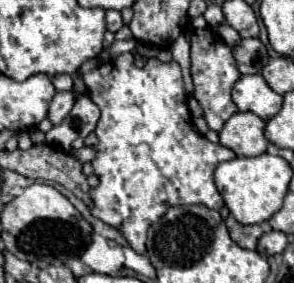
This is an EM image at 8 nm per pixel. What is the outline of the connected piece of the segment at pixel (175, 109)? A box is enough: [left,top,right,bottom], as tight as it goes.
[78,52,236,254]

